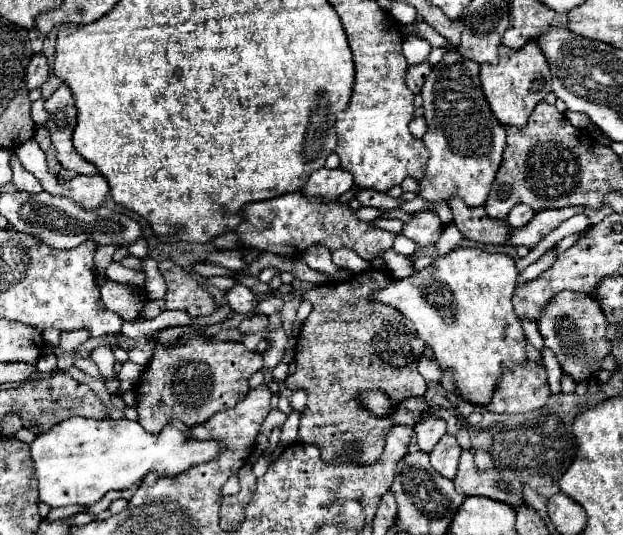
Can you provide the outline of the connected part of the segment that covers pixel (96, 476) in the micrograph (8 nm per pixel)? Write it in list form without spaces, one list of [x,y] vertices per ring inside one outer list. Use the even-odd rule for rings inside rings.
[[[70,417],[54,425],[48,433],[36,437],[30,445],[30,457],[34,459],[34,469],[38,477],[40,501],[48,507],[66,507],[66,505],[92,505],[100,501],[112,489],[128,489],[134,483],[142,481],[148,473],[156,473],[162,477],[180,475],[196,465],[206,461],[220,459],[226,451],[226,443],[220,439],[198,441],[192,437],[190,427],[182,421],[168,421],[160,433],[148,433],[138,421],[130,419],[86,419],[86,417]]]

